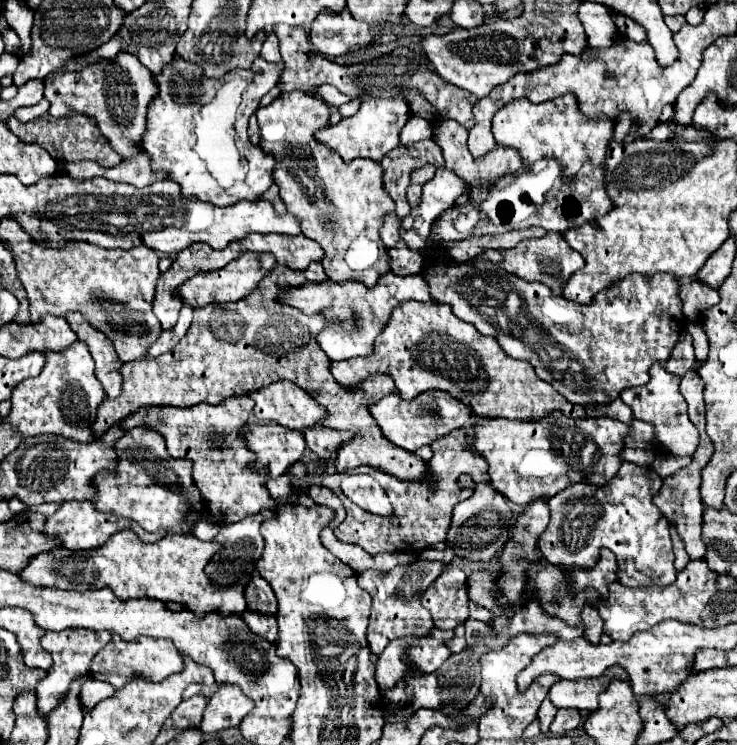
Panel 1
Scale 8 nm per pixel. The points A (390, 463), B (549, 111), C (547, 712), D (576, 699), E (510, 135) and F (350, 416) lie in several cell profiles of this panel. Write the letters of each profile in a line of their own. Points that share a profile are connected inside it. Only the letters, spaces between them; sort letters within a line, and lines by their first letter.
A F
B E
C
D

